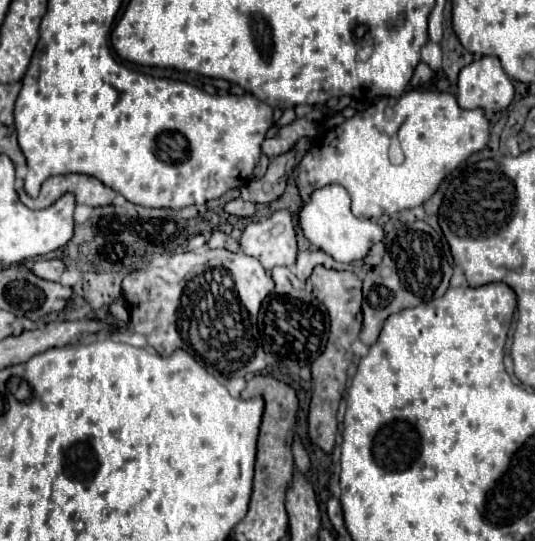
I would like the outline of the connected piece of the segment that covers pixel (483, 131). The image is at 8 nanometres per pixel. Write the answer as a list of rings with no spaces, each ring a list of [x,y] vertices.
[[[415,89],[404,93],[403,96],[397,99],[393,97],[381,99],[379,103],[371,105],[369,109],[355,113],[355,115],[353,115],[351,119],[347,119],[343,125],[339,125],[339,127],[327,131],[327,137],[321,139],[321,141],[317,141],[317,143],[313,143],[311,149],[309,149],[309,151],[305,153],[305,157],[301,159],[301,163],[297,165],[297,187],[299,187],[301,199],[303,199],[303,201],[309,201],[311,195],[313,195],[313,191],[317,191],[317,189],[321,189],[321,187],[325,187],[325,185],[333,185],[333,183],[343,185],[343,187],[349,189],[349,197],[351,197],[351,201],[353,201],[353,207],[351,207],[351,209],[353,209],[353,215],[355,215],[355,217],[359,217],[359,219],[379,219],[381,215],[393,215],[393,213],[397,213],[397,211],[413,209],[425,203],[425,201],[437,191],[437,187],[441,185],[441,181],[443,181],[451,171],[455,171],[463,161],[467,161],[473,153],[481,151],[481,149],[487,145],[487,141],[489,141],[489,121],[485,119],[485,113],[483,113],[481,109],[471,109],[471,111],[461,109],[461,107],[457,105],[455,96],[448,92]]]

